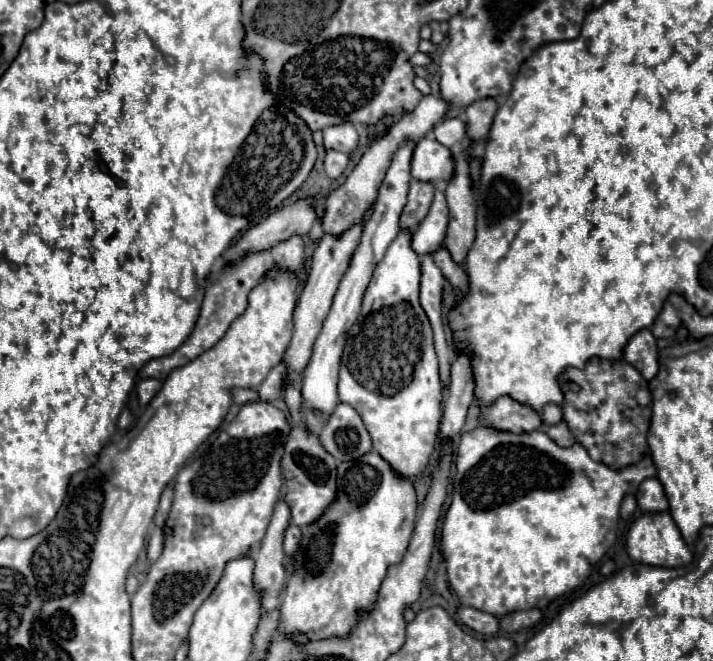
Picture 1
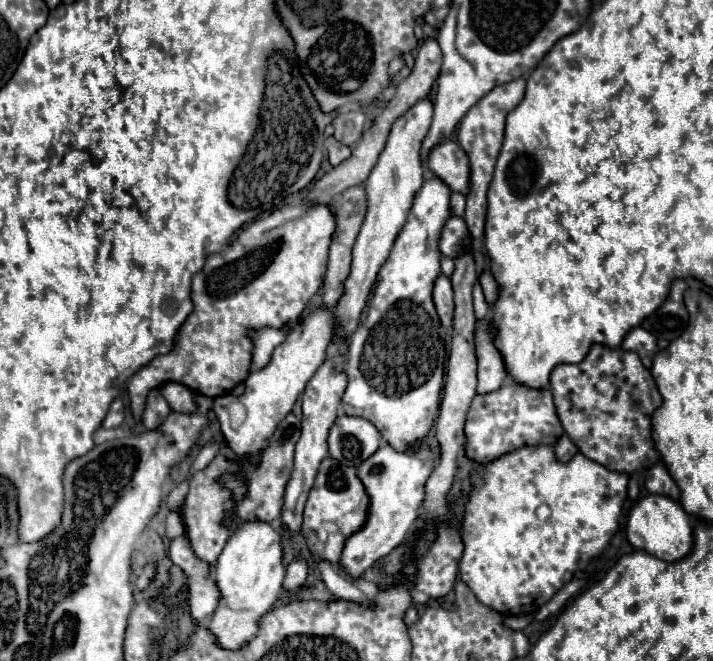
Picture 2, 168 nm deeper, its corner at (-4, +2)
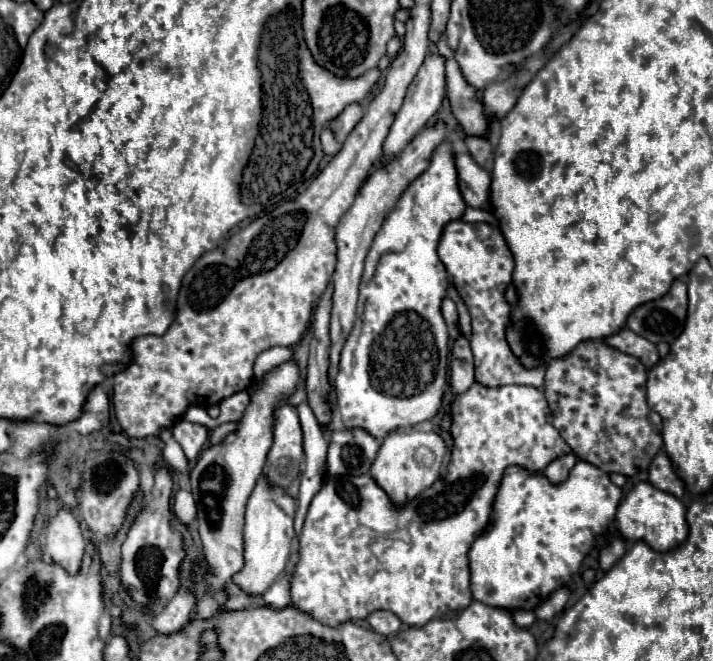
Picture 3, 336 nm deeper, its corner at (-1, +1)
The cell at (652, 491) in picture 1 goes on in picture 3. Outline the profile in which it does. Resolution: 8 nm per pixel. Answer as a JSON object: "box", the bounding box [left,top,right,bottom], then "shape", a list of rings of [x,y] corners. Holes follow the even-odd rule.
{"box":[648,453,684,497],"shape":[[[658,453],[654,457],[654,461],[650,465],[648,481],[656,489],[662,489],[666,493],[672,493],[674,497],[682,497],[684,495],[684,483],[678,479],[678,475],[674,473],[674,469],[670,465],[670,459],[664,453]]]}

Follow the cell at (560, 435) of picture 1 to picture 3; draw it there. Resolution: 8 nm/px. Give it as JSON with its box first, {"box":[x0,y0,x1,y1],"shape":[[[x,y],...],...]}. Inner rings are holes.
{"box":[544,453,576,483],"shape":[[[568,453],[568,455],[562,455],[558,459],[554,459],[546,469],[544,469],[544,475],[552,481],[552,483],[560,483],[568,477],[568,471],[574,467],[576,463],[576,455],[574,453]]]}

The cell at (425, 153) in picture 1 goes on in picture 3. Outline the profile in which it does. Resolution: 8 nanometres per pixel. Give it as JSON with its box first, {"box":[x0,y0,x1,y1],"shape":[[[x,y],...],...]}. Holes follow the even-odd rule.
{"box":[454,153,490,209],"shape":[[[454,153],[458,171],[458,189],[470,207],[490,209],[490,173],[482,169],[468,153]]]}

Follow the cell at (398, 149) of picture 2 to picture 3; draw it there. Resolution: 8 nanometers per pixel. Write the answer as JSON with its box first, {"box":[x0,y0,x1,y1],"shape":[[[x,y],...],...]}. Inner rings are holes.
{"box":[382,53,446,165],"shape":[[[430,53],[424,59],[422,69],[418,71],[418,75],[414,77],[414,81],[410,83],[408,95],[402,103],[402,109],[398,111],[398,117],[394,117],[394,125],[390,127],[390,133],[386,137],[386,141],[382,143],[382,151],[384,151],[384,165],[388,165],[394,157],[398,157],[398,153],[402,153],[402,149],[412,141],[412,137],[430,121],[430,117],[440,109],[442,99],[444,99],[444,91],[446,91],[446,73],[444,73],[444,59],[440,55]]]}

